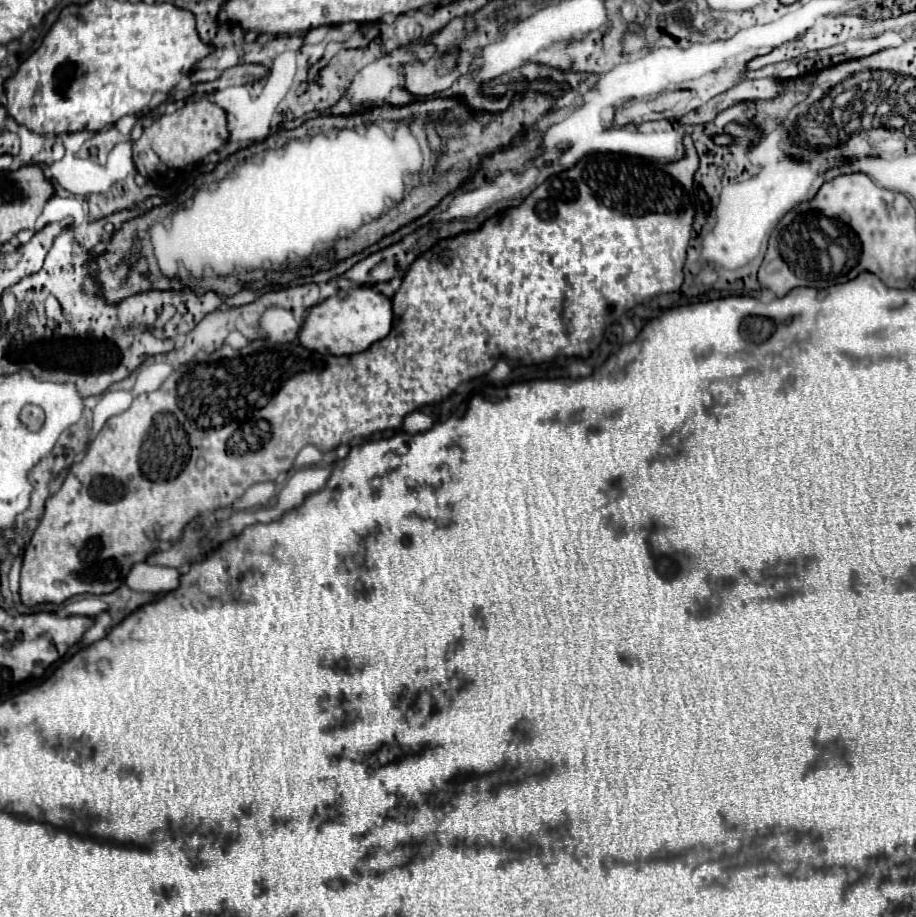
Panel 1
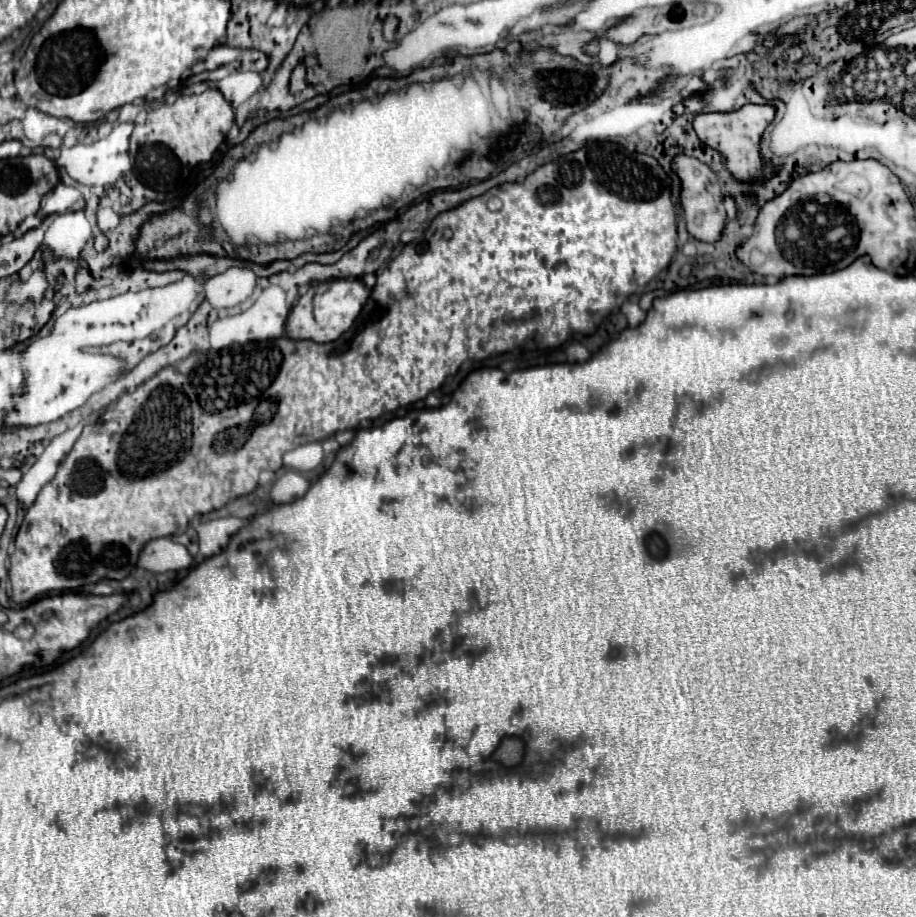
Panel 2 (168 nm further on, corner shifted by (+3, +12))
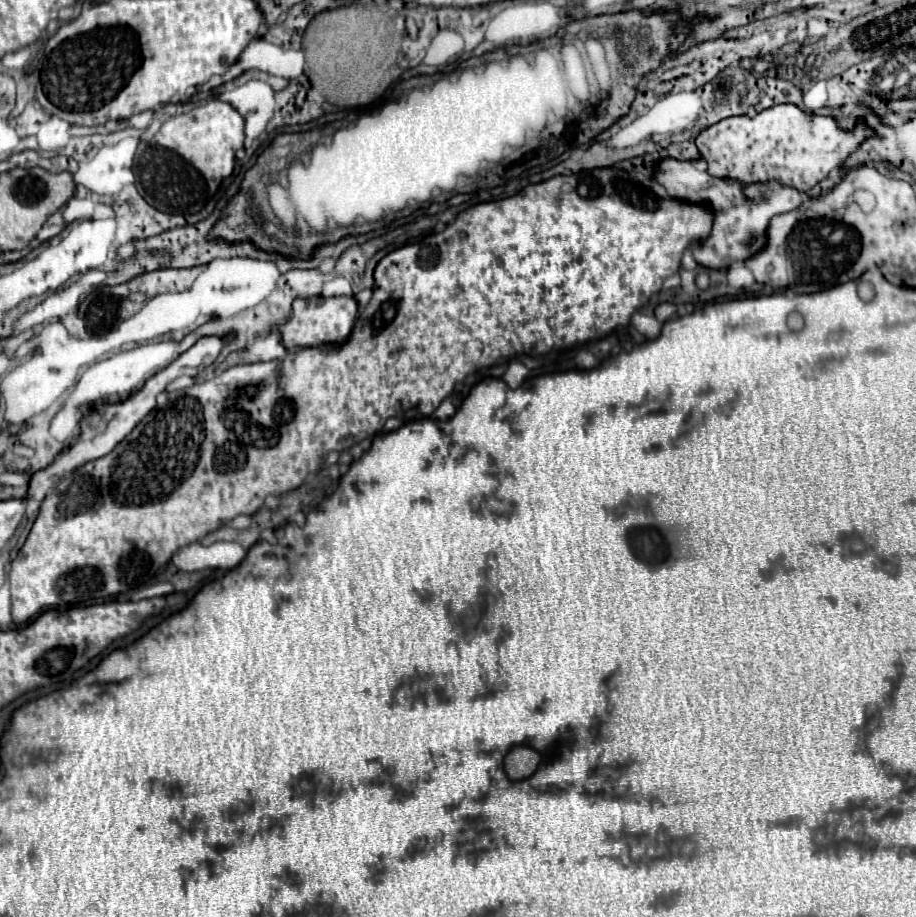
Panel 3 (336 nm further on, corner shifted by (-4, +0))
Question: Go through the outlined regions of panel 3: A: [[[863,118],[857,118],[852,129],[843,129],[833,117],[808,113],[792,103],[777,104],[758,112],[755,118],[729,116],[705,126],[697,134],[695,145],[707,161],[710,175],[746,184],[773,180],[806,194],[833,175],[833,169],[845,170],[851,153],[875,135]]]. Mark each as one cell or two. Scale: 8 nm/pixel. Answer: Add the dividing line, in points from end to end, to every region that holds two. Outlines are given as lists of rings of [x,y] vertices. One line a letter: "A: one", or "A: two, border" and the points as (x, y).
A: one

